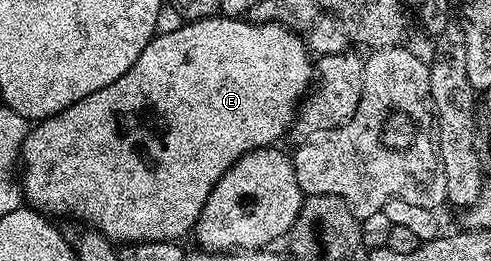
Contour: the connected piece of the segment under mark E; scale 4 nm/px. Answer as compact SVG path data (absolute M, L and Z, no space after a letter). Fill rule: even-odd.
M224 16L199 18L186 21L178 30L172 30L166 34L158 33L147 44L147 48L139 52L139 60L135 60L135 64L131 64L131 68L127 68L127 72L123 72L119 80L107 84L107 88L99 88L99 92L91 92L91 96L83 96L83 100L71 104L55 116L40 119L30 129L29 135L25 137L25 142L21 146L19 162L23 170L25 166L25 175L20 175L19 181L24 201L32 209L46 216L52 216L54 219L78 218L79 221L85 222L81 224L98 230L104 238L108 238L114 244L177 242L184 234L192 235L199 216L203 212L203 204L207 204L207 198L211 196L217 181L248 150L261 150L264 146L280 143L280 138L290 133L295 111L315 78L311 51L306 39L298 31L288 30L278 22L253 20L249 23L245 21L249 20L244 17L226 18Z

